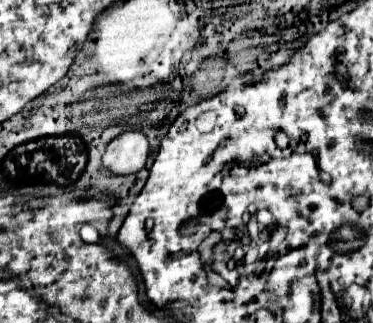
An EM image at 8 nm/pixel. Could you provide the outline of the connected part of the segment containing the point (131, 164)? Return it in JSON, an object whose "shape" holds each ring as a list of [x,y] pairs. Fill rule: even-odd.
{"shape":[[[125,130],[117,138],[113,138],[105,150],[103,166],[113,174],[129,176],[137,174],[149,156],[147,136],[139,130]]]}

